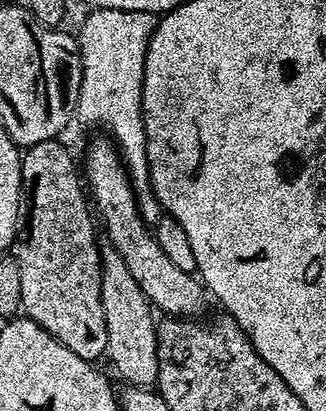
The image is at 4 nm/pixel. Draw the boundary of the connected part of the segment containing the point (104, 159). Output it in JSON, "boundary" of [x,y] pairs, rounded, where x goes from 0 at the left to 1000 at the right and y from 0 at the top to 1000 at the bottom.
{"boundary":[[[347,338],[288,341],[267,355],[258,438],[270,450],[270,467],[298,518],[304,511],[313,521],[307,540],[310,547],[316,540],[325,550],[319,569],[334,577],[344,599],[380,628],[396,662],[408,676],[417,676],[429,706],[448,718],[463,742],[485,754],[491,749],[509,759],[503,764],[521,769],[592,771],[604,762],[595,757],[620,740],[623,693],[586,664],[528,647],[503,608],[491,608],[491,589],[448,528],[436,523],[423,479],[411,465],[411,440],[399,436],[371,367]]]}

